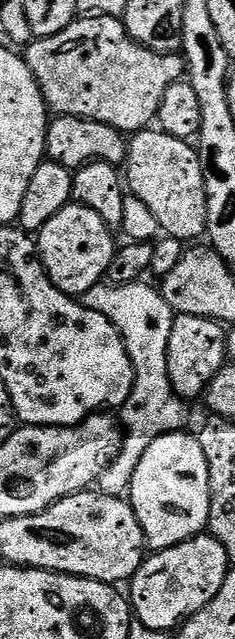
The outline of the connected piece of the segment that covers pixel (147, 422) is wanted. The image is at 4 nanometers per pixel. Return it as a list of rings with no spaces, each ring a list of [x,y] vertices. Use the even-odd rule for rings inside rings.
[[[103,281],[92,285],[92,289],[83,293],[80,296],[80,302],[88,309],[108,317],[112,321],[112,325],[116,325],[116,329],[128,349],[128,357],[132,361],[134,370],[132,391],[128,401],[123,403],[120,408],[120,426],[124,432],[122,448],[116,459],[112,461],[112,465],[108,465],[106,472],[98,478],[96,484],[97,490],[102,494],[122,497],[129,492],[130,482],[136,473],[136,465],[140,465],[140,457],[144,457],[148,445],[152,445],[152,441],[156,441],[161,435],[172,435],[185,428],[182,426],[186,423],[187,404],[174,392],[172,381],[168,377],[168,337],[172,335],[176,312],[170,308],[168,301],[164,301],[161,290],[157,286],[149,287],[146,281],[116,284]]]

